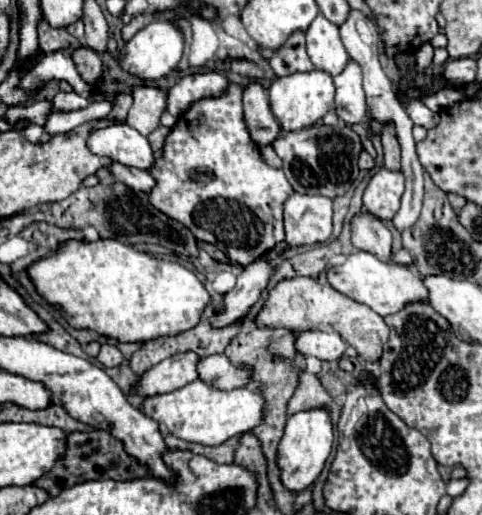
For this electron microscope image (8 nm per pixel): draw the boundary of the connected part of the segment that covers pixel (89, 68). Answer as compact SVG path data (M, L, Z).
M76 47L76 49L70 49L70 57L80 73L80 77L94 85L94 81L102 75L102 59L96 51L88 49L88 47Z

